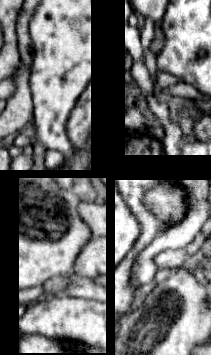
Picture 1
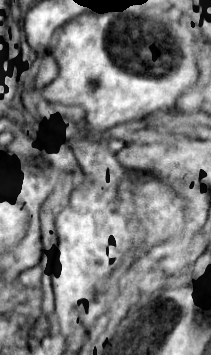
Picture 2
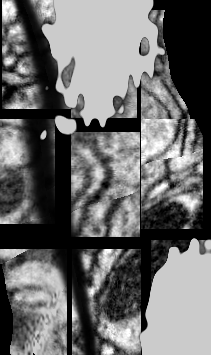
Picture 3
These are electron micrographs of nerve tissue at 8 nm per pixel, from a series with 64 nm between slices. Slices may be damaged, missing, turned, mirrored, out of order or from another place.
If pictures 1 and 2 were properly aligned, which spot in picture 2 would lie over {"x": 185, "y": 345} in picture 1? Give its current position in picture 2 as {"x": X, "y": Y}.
{"x": 179, "y": 354}

